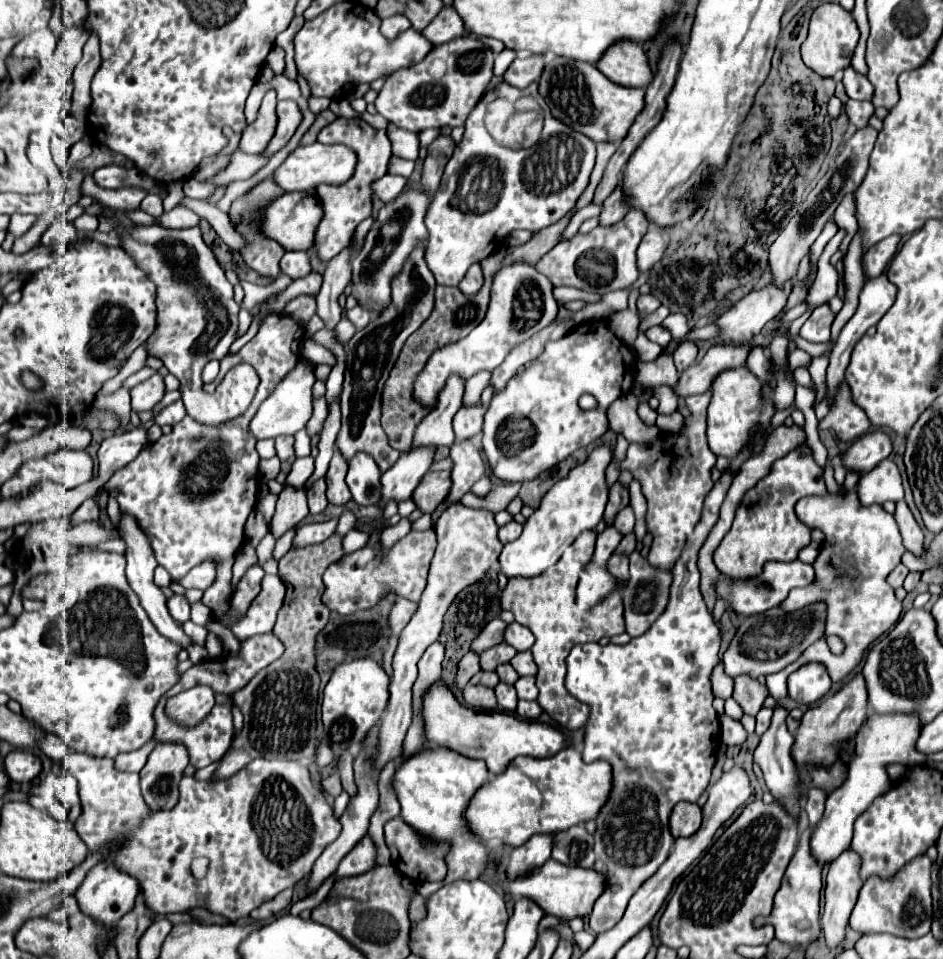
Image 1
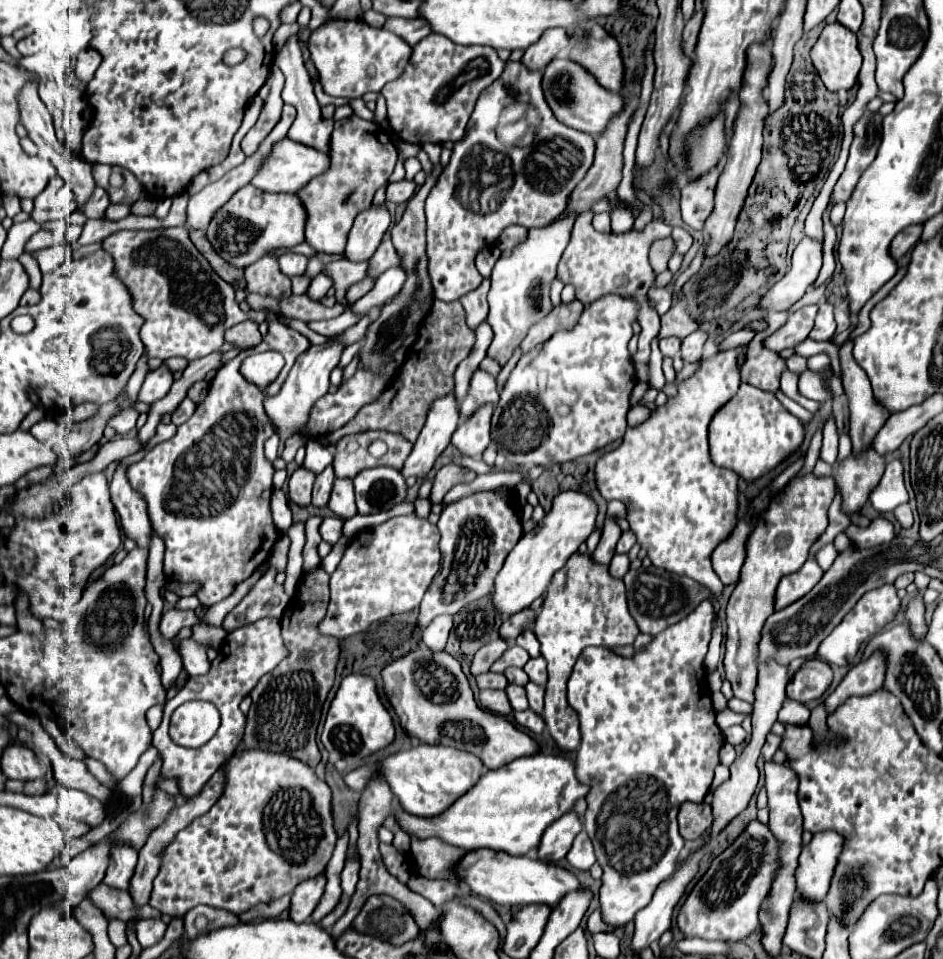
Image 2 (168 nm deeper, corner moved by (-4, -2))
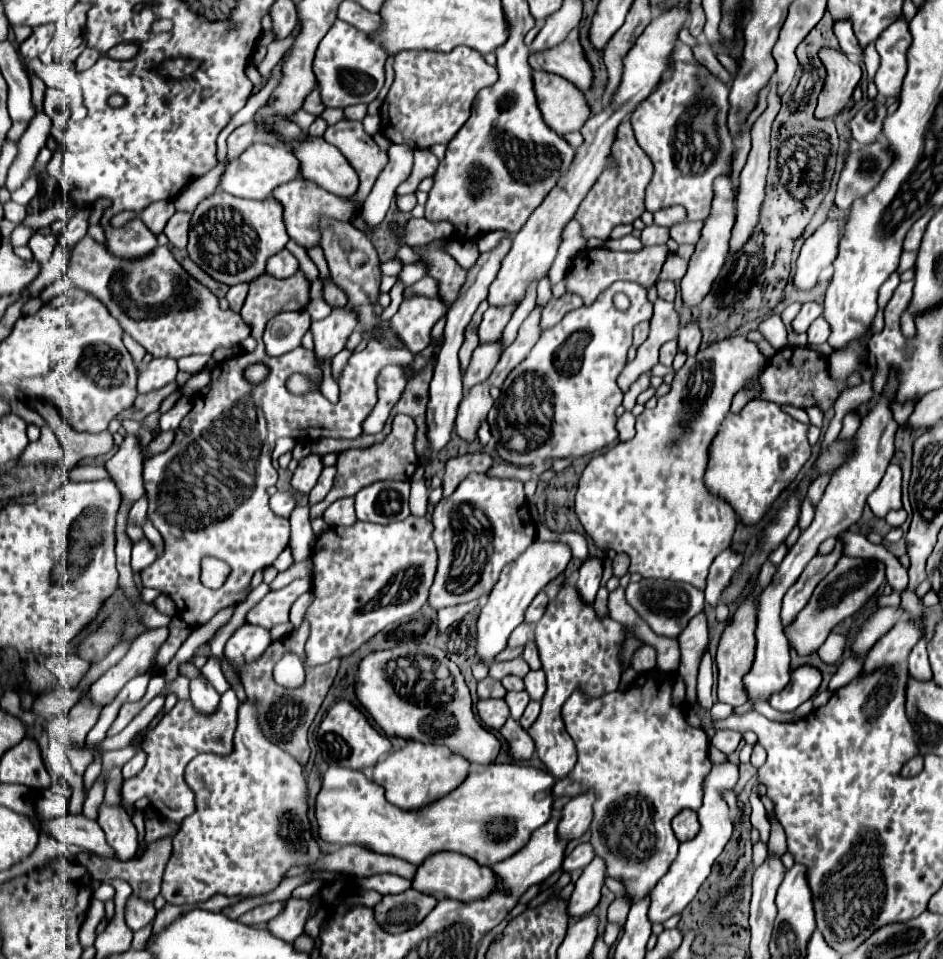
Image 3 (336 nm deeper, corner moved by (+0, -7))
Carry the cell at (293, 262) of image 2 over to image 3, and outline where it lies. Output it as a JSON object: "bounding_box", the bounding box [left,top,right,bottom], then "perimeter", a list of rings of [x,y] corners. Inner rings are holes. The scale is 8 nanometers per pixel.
{"bounding_box":[267,249,299,277],"perimeter":[[[281,249],[279,253],[267,259],[267,273],[273,277],[289,277],[297,269],[299,269],[299,263],[287,249]]]}

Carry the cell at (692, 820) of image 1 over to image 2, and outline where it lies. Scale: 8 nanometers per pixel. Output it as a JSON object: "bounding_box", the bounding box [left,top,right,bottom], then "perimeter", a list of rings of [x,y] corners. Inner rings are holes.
{"bounding_box":[679,802,713,842],"perimeter":[[[685,802],[679,810],[679,834],[685,838],[685,842],[695,842],[713,822],[711,806],[709,804],[693,804]]]}

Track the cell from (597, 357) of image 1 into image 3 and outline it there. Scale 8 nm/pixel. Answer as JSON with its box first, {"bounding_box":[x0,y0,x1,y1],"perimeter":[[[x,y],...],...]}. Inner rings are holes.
{"bounding_box":[489,281,653,467],"perimeter":[[[617,281],[605,289],[593,305],[583,305],[569,311],[555,327],[541,333],[531,353],[507,375],[499,399],[489,411],[491,433],[497,435],[497,453],[507,463],[517,467],[533,465],[535,461],[559,459],[559,457],[581,457],[611,445],[617,439],[615,409],[623,401],[623,393],[617,387],[617,377],[627,363],[627,351],[631,347],[633,327],[653,317],[653,303],[647,299],[647,291],[637,283]],[[625,293],[631,301],[627,311],[619,311],[613,305],[613,297]]]}

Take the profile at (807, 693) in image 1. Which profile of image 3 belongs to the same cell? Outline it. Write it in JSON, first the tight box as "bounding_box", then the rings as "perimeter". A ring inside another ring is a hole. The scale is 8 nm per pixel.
{"bounding_box":[769,665,821,711],"perimeter":[[[801,665],[795,671],[791,671],[789,685],[783,691],[773,693],[769,697],[769,705],[777,711],[795,711],[801,703],[809,701],[817,693],[819,685],[821,673],[811,665]]]}

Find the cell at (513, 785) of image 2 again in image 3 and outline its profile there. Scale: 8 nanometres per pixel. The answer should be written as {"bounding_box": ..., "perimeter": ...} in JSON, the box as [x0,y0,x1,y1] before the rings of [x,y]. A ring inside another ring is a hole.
{"bounding_box":[315,763,555,867],"perimeter":[[[491,763],[491,765],[485,765],[483,769],[471,771],[467,779],[449,795],[425,807],[405,811],[391,805],[385,799],[383,789],[377,783],[369,781],[361,771],[349,771],[345,767],[341,769],[329,767],[323,773],[321,791],[317,793],[317,799],[315,799],[315,819],[319,825],[319,837],[333,845],[359,845],[367,851],[399,857],[413,865],[421,865],[431,853],[455,851],[475,859],[479,865],[491,867],[515,855],[521,847],[525,847],[531,833],[549,821],[549,817],[553,815],[553,809],[551,809],[553,783],[555,779],[547,771],[541,771],[535,767],[527,767],[519,763],[503,763],[503,765]]]}

